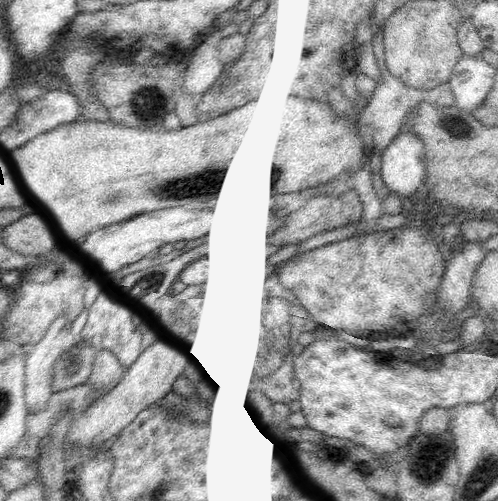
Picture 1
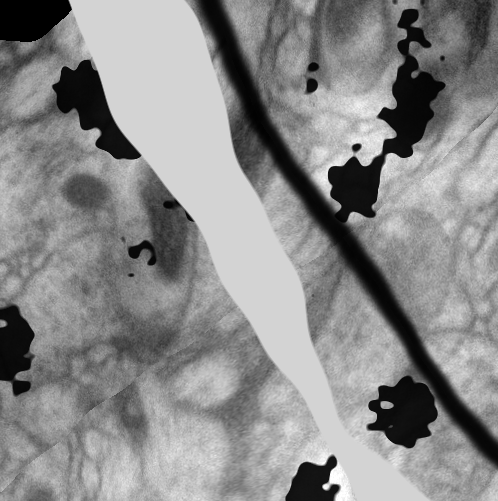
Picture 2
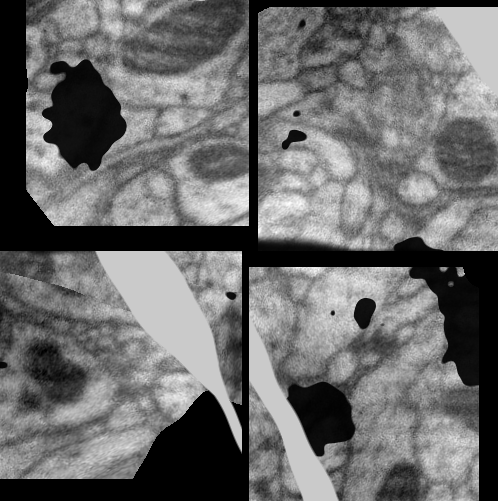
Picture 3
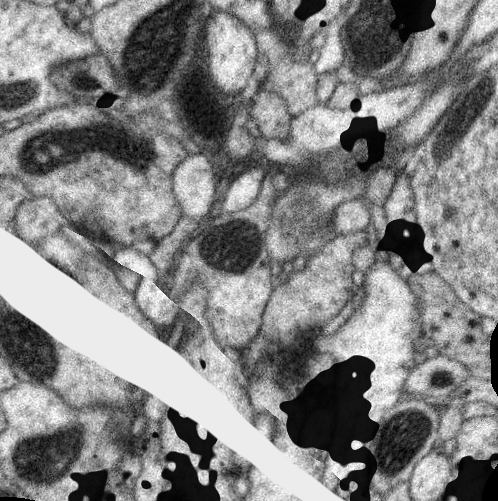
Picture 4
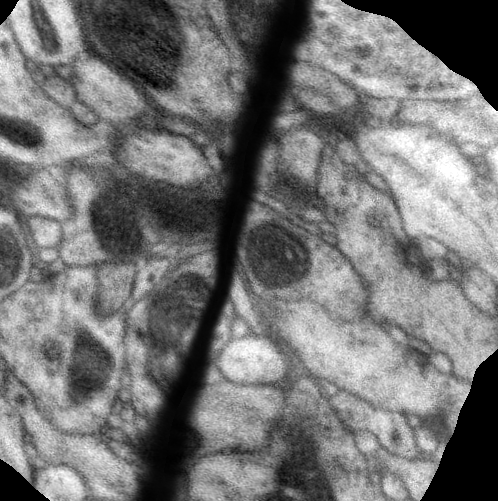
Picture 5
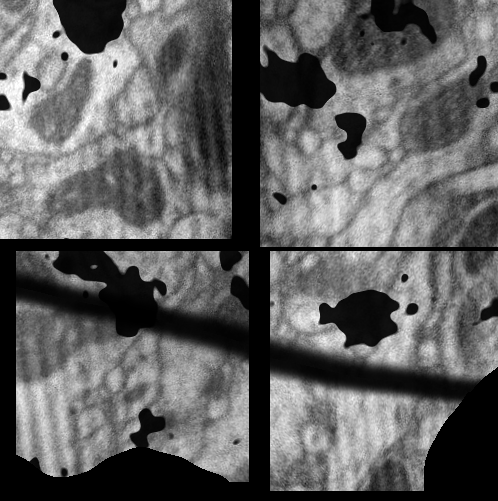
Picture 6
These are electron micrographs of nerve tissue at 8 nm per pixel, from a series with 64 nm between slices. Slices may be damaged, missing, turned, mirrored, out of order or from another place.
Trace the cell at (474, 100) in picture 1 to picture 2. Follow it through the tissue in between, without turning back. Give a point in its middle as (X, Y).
(94, 444)

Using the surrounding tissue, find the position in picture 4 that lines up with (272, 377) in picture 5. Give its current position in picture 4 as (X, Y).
(159, 319)

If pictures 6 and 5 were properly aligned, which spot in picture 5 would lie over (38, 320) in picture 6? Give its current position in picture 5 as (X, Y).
(276, 492)

